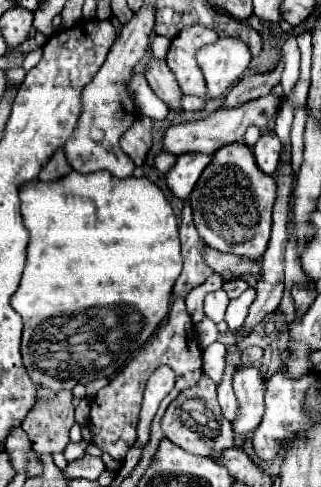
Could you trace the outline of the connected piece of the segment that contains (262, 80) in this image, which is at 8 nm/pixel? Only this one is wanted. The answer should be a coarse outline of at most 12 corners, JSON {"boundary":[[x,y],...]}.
{"boundary":[[285,58],[263,74],[243,76],[222,107],[247,104],[269,94],[281,80]]}

